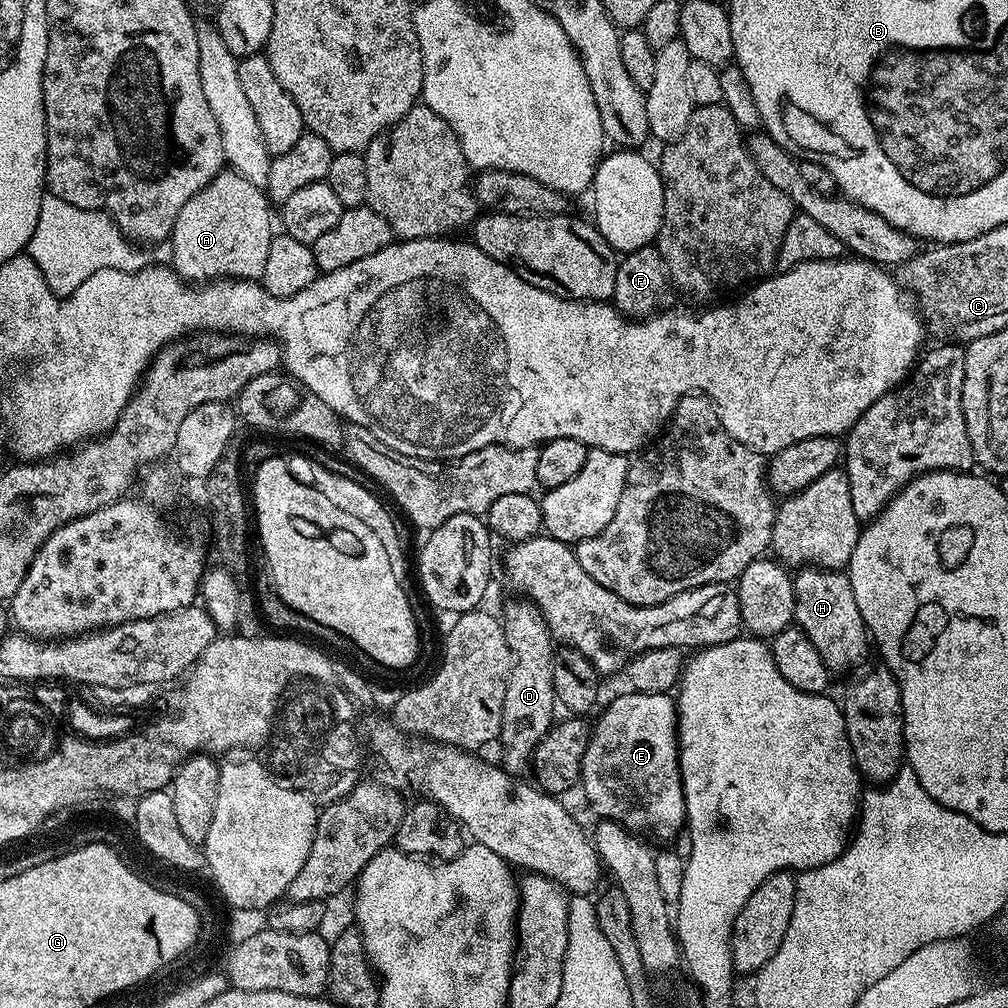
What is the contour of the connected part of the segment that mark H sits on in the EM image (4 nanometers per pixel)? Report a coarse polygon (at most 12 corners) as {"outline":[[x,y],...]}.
{"outline":[[843,571],[795,573],[795,627],[829,670],[870,649]]}

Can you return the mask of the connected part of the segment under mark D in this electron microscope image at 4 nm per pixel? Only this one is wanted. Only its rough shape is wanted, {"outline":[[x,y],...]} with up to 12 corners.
{"outline":[[531,600],[502,611],[512,669],[498,744],[524,774],[552,728],[554,641]]}

